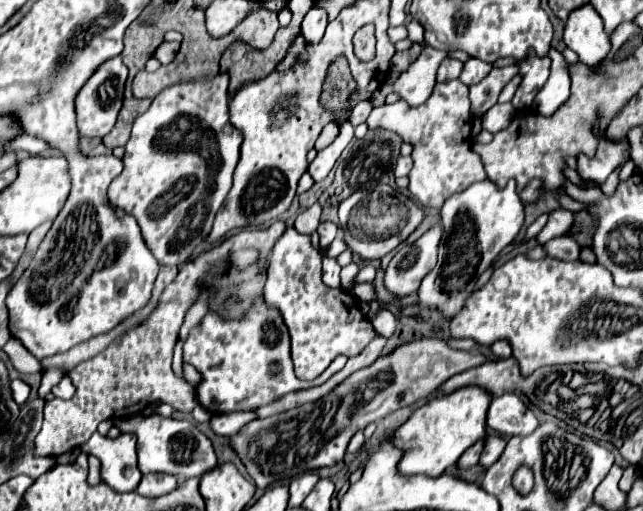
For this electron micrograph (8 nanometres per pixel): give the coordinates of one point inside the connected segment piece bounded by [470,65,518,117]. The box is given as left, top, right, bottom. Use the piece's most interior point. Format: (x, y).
(484, 95)

